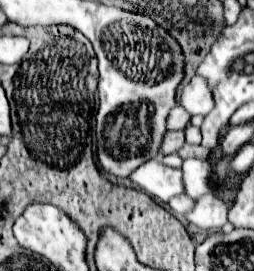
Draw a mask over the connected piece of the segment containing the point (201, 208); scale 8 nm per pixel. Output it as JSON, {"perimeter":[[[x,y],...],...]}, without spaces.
{"perimeter":[[[203,196],[197,200],[195,210],[187,216],[187,220],[203,230],[217,230],[227,224],[229,206],[219,196]]]}

